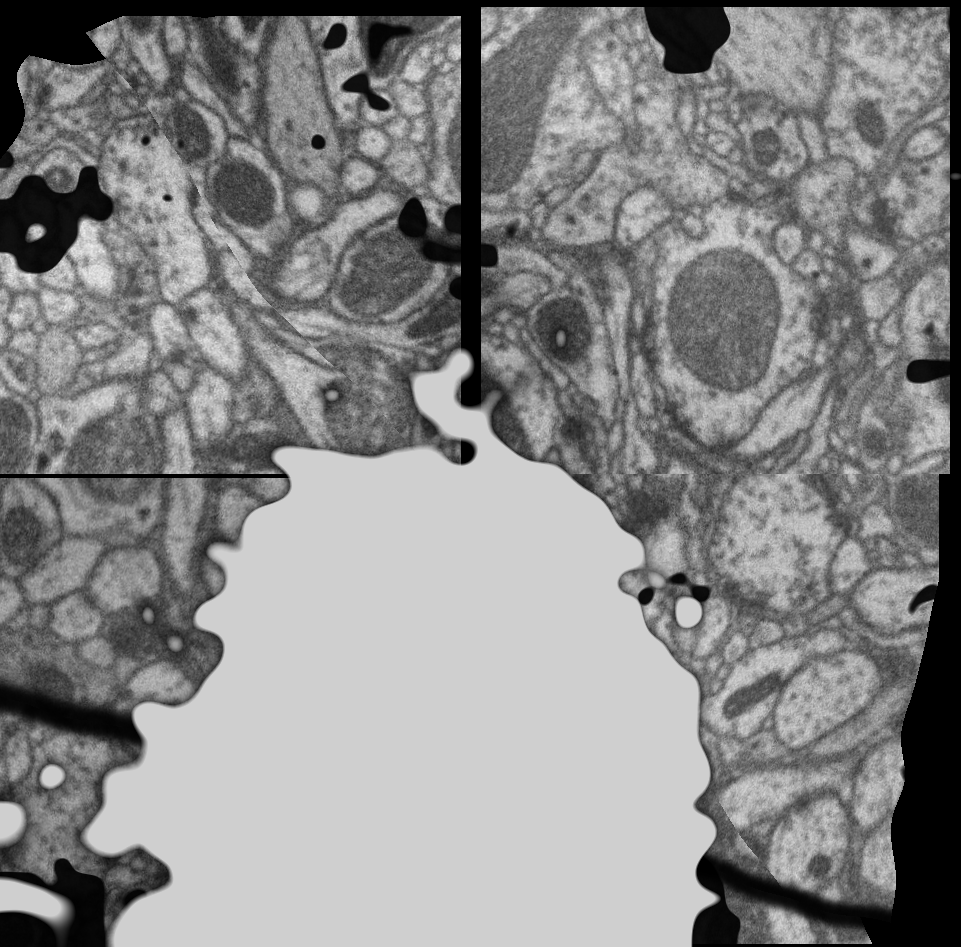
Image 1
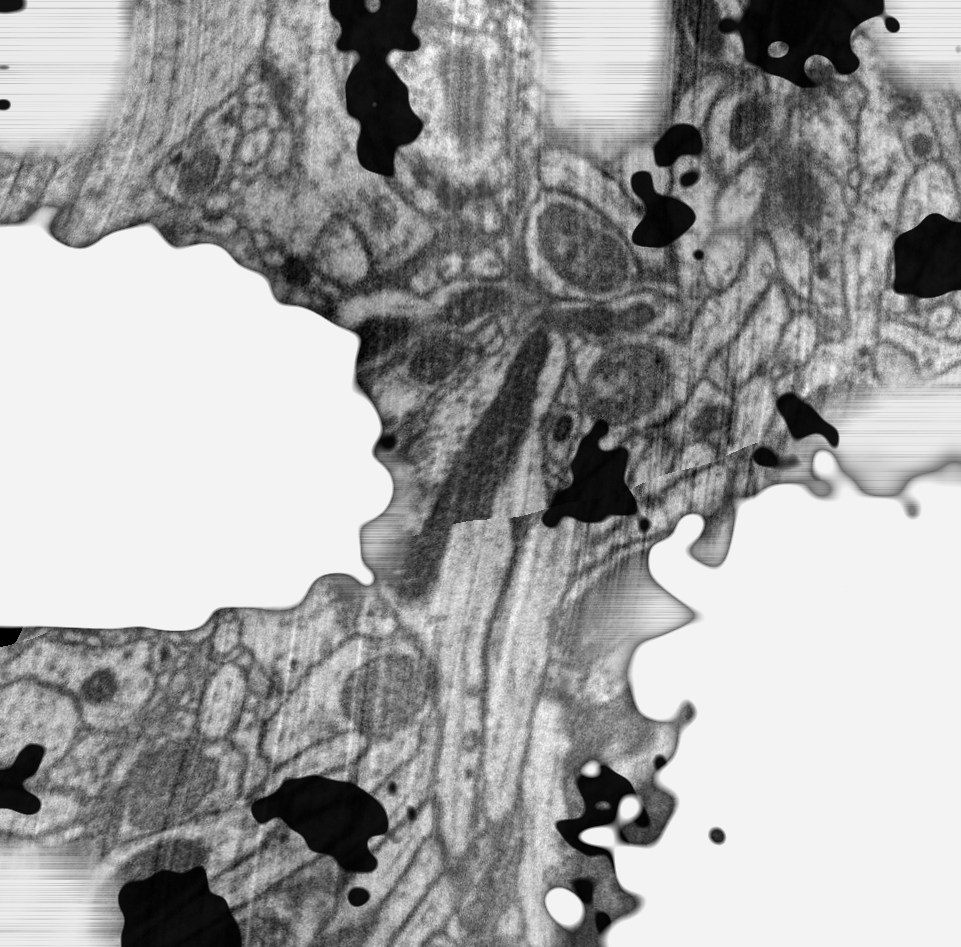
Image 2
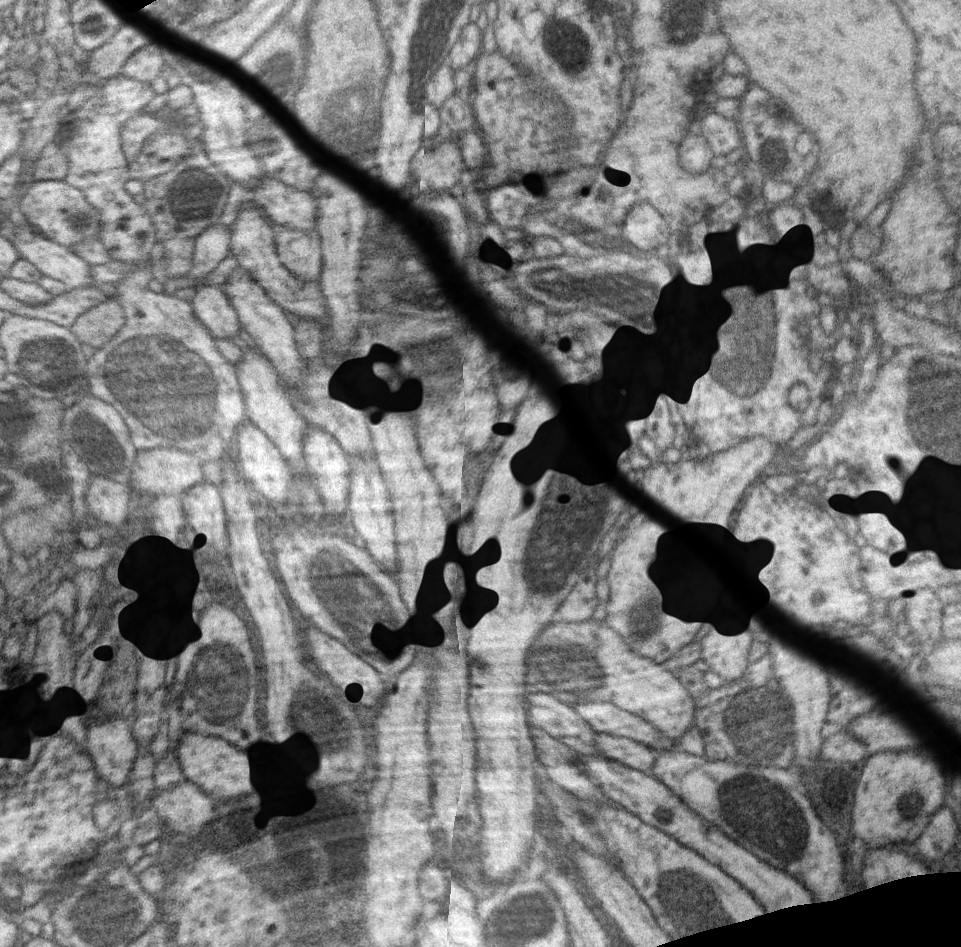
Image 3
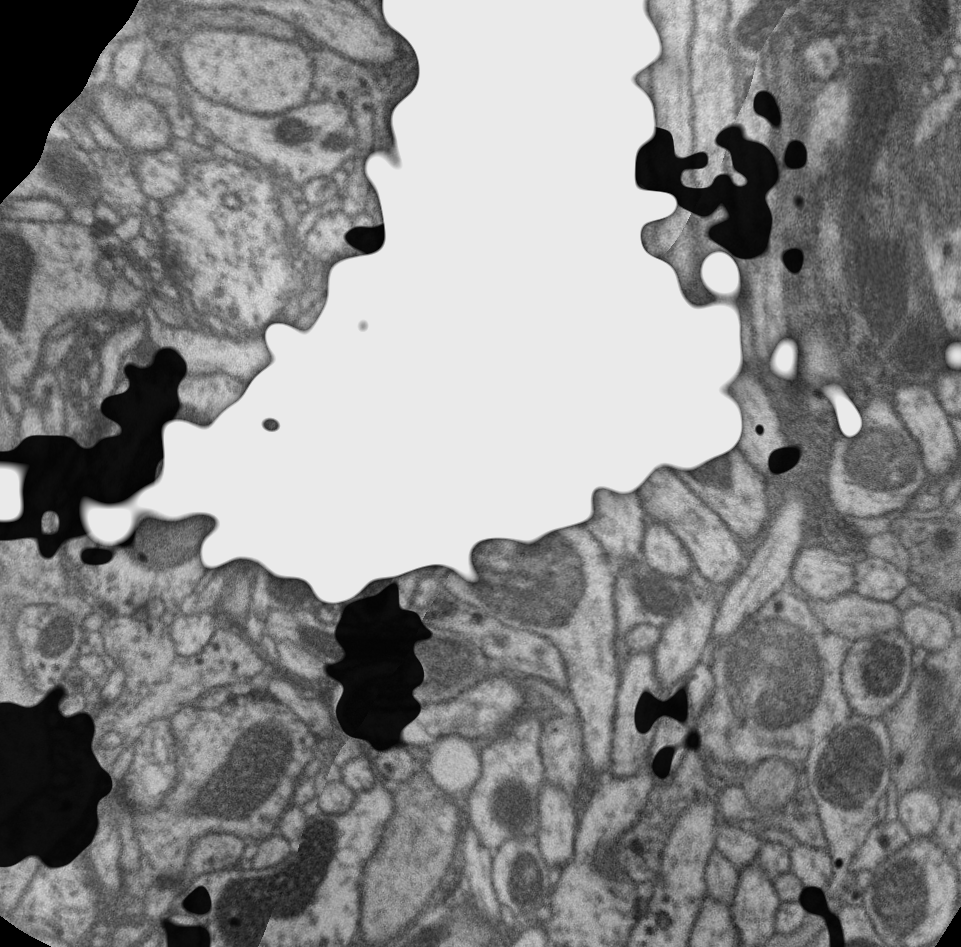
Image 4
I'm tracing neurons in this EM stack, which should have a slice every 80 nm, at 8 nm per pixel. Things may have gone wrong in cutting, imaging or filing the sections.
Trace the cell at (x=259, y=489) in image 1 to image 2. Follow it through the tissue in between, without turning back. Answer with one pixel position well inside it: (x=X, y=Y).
(x=697, y=459)

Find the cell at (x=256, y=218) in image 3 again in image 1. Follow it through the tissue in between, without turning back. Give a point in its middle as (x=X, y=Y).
(x=379, y=425)

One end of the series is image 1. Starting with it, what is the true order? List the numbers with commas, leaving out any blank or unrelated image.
1, 4, 2, 3

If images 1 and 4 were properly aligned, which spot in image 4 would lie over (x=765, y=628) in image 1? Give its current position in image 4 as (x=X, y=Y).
(x=279, y=184)

